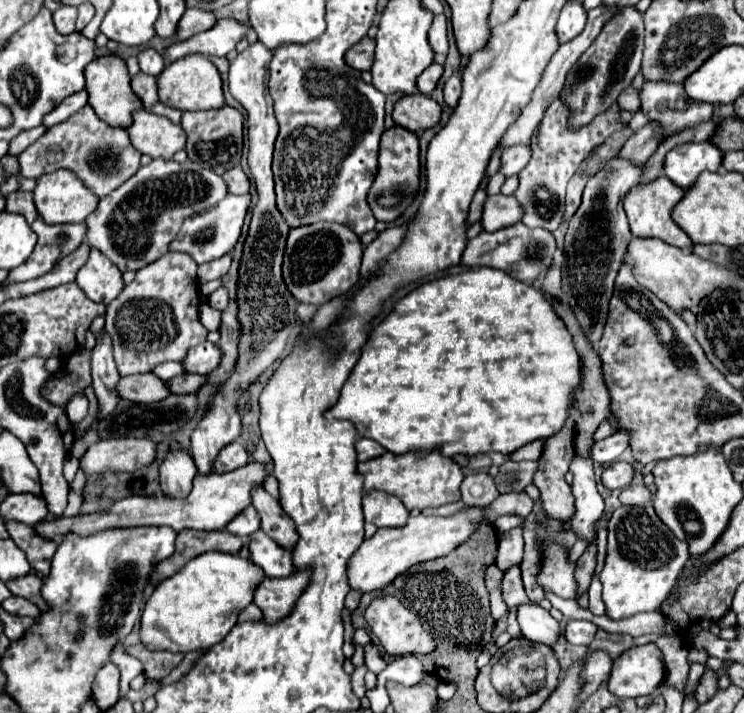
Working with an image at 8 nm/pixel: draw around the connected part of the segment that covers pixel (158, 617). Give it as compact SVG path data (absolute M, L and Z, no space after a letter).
M218 550L200 554L192 558L182 570L174 576L160 582L154 588L152 596L148 598L144 612L142 612L142 626L140 626L140 640L148 650L168 650L168 652L190 652L198 648L210 648L222 642L228 632L236 626L238 614L254 602L254 590L266 578L264 570L254 566L250 558L242 558L240 554L222 554Z

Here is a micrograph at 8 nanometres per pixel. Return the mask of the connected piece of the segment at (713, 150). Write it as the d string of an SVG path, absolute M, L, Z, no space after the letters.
M688 142L680 144L666 154L666 176L688 190L700 172L716 172L722 164L722 152L712 142Z

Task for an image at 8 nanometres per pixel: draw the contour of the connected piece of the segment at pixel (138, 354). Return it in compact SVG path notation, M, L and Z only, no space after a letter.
M164 254L138 270L136 278L108 304L104 330L110 332L114 362L120 376L152 372L154 366L168 360L180 362L190 348L206 342L208 330L198 316L200 292L196 268L198 264L190 254Z

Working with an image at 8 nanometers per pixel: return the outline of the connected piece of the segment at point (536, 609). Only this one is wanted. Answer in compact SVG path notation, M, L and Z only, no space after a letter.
M522 604L518 606L518 624L522 636L532 642L542 642L550 648L556 646L562 628L540 604Z

